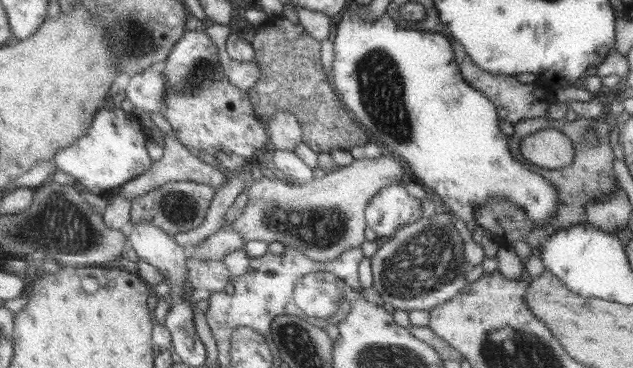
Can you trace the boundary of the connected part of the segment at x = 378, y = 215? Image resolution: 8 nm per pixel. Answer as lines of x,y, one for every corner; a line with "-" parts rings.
402,184
380,188
364,209
365,224
376,236
393,236
394,231
421,217
422,202
408,195

